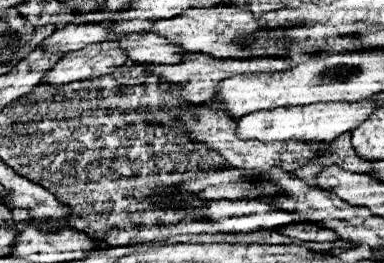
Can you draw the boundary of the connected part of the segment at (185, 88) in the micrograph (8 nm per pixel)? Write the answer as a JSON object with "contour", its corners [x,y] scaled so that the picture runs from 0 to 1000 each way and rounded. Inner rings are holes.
{"contour":[[[479,198],[474,236],[464,243],[385,243],[380,251],[385,281],[417,289],[422,304],[432,304],[443,327],[458,327],[474,357],[474,373],[484,388],[505,388],[505,395],[531,395],[547,388],[557,373],[557,319],[568,319],[568,304],[615,289],[615,281],[651,281],[651,274],[708,274],[708,266],[745,266],[745,236],[734,236],[729,221],[703,221],[703,213],[661,213],[661,221],[557,221],[526,198]]]}

